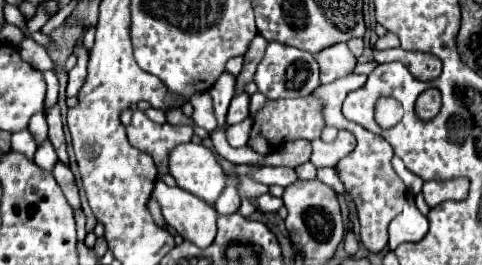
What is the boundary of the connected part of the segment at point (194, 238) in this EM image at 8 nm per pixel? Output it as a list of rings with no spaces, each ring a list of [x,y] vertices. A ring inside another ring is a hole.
[[[162,180],[156,182],[152,198],[158,200],[168,226],[172,226],[184,240],[190,240],[200,248],[212,244],[218,218],[214,206],[182,188],[170,188]]]

